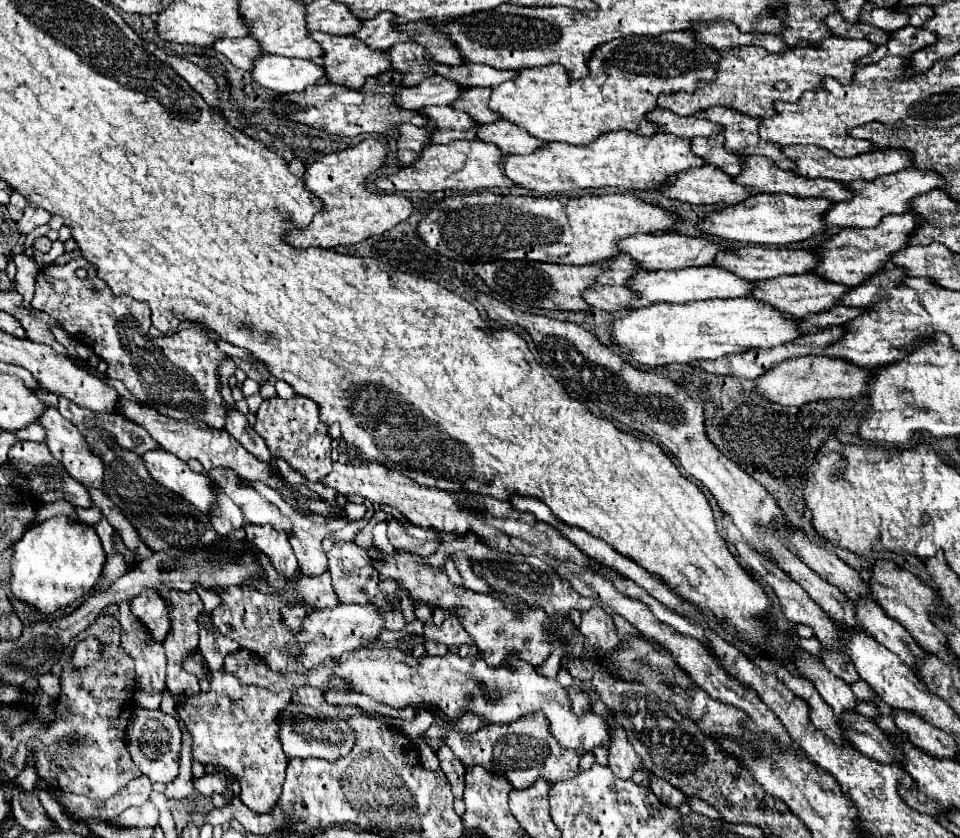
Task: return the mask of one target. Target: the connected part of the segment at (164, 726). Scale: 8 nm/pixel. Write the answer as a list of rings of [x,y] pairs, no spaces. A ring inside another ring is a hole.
[[[137,707],[127,727],[127,747],[129,747],[133,763],[153,783],[171,783],[177,777],[179,751],[181,751],[181,729],[173,715],[163,713],[161,709],[151,711],[151,709]]]

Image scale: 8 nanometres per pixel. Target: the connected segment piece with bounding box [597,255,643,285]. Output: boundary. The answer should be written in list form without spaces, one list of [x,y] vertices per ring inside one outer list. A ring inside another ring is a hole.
[[[619,255],[617,259],[611,259],[609,263],[605,263],[605,273],[599,275],[599,283],[607,283],[607,285],[625,285],[627,279],[635,273],[635,271],[643,271],[643,267],[639,267],[639,263],[631,263],[631,259],[627,259],[627,255]]]

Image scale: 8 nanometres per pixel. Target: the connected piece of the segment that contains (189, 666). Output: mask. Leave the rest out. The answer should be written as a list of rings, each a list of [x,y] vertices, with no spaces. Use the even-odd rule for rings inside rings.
[[[201,649],[191,651],[191,655],[187,655],[187,659],[183,659],[183,669],[189,673],[195,673],[199,679],[203,679],[203,677],[209,679],[209,673],[211,673],[205,657],[201,655]]]

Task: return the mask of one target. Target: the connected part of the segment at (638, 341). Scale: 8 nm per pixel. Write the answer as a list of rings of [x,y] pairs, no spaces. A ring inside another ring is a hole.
[[[739,297],[739,299],[709,299],[709,301],[695,301],[695,303],[655,303],[649,307],[631,309],[629,315],[619,317],[611,327],[611,335],[623,353],[631,353],[631,357],[649,367],[663,367],[671,363],[693,363],[693,361],[711,361],[723,355],[743,353],[749,349],[767,349],[779,347],[779,343],[791,343],[791,339],[799,339],[803,335],[801,319],[793,315],[783,315],[777,307],[769,303],[759,303],[753,297]]]

